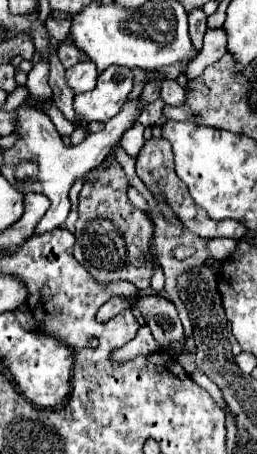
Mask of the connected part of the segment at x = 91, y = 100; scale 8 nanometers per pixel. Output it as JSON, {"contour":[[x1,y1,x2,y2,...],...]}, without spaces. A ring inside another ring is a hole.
{"contour":[[108,66,100,78,98,78,98,86,92,90,92,92,84,92,84,94,78,94,74,98,74,110,78,114,78,118,86,118,88,122,108,122,112,116,116,116,122,108,122,104,128,100,128,94,132,92,134,88,134,72,132,68,126,68,126,66]]}

